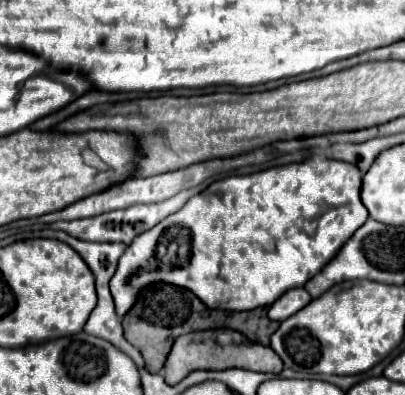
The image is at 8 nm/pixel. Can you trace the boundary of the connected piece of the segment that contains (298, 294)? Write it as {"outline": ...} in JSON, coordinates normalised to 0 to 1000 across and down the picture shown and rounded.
{"outline":[[[721,729],[706,744],[696,744],[667,780],[662,780],[662,805],[667,810],[706,810],[711,800],[731,795],[736,785],[746,785],[760,765],[765,765],[765,744],[751,729]]]}

